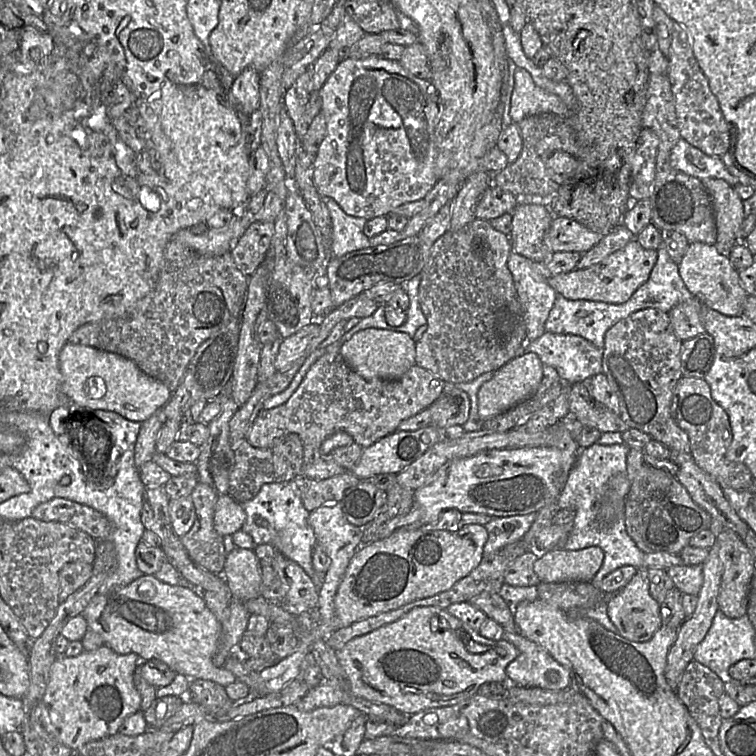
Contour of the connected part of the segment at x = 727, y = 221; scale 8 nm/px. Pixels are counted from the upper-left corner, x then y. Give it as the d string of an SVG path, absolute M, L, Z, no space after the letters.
M705 178L701 181L712 201L717 227L715 246L722 252L728 252L738 243L737 233L744 220L743 200L723 179Z

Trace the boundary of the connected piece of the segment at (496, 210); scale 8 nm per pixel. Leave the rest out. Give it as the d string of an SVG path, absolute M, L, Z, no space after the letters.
M493 183L485 190L475 208L475 217L490 221L507 212L512 214L517 197Z

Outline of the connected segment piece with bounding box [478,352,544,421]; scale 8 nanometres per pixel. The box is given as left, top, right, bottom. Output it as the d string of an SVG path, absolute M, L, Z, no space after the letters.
M524 352L495 371L495 375L485 382L478 392L480 419L491 419L533 396L543 378L543 365L537 354Z

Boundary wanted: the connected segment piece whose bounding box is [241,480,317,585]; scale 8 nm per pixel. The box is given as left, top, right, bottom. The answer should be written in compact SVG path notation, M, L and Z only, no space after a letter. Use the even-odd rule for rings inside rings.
M294 480L264 484L258 494L253 499L244 503L243 507L247 514L247 518L241 530L251 535L256 545L271 544L276 547L286 558L300 565L317 585L317 574L313 567L313 550L317 544L317 538L308 522L311 512L304 507ZM261 517L268 521L266 527L261 527L256 523L257 518Z

